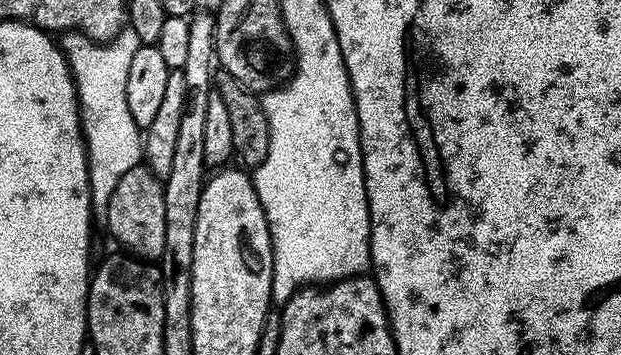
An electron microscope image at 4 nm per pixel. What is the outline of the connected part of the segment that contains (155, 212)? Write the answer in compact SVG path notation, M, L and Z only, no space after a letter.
M136 165L118 183L118 188L110 199L106 228L112 232L121 250L131 256L149 263L156 263L163 258L166 247L166 199L161 178L153 175L147 165Z

